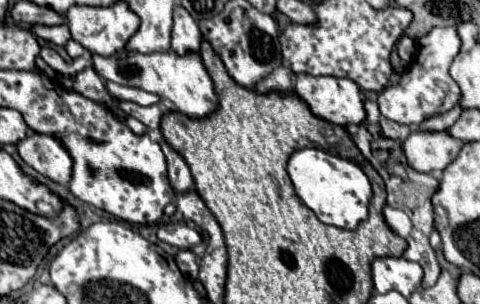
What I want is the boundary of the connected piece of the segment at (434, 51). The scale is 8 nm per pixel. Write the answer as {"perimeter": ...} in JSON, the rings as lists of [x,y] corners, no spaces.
{"perimeter":[[[434,28],[430,34],[426,34],[422,40],[418,40],[418,51],[410,68],[402,74],[400,82],[396,86],[388,86],[378,96],[378,106],[382,116],[406,124],[406,126],[418,126],[422,120],[440,116],[456,106],[460,100],[460,88],[448,74],[448,68],[454,60],[454,56],[460,52],[462,42],[458,40],[456,28]]]}

